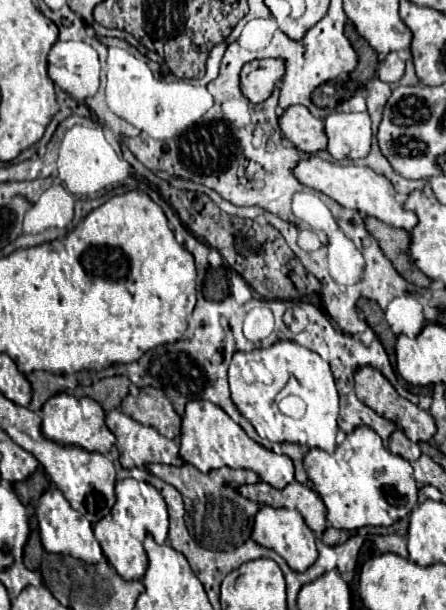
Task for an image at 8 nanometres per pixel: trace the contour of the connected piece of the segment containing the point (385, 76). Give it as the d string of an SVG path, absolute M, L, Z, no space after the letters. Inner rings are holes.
M392 52L378 64L376 74L382 82L398 82L404 76L404 68L406 68L404 60L396 52Z

